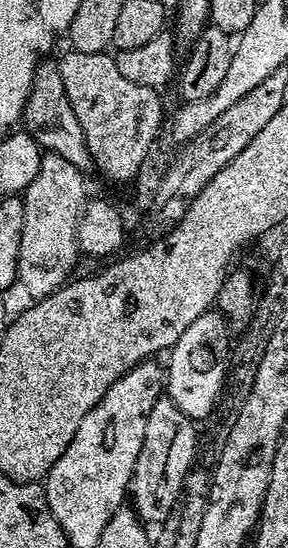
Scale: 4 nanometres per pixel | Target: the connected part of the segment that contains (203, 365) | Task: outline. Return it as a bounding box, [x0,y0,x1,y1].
[165,310,229,422]

